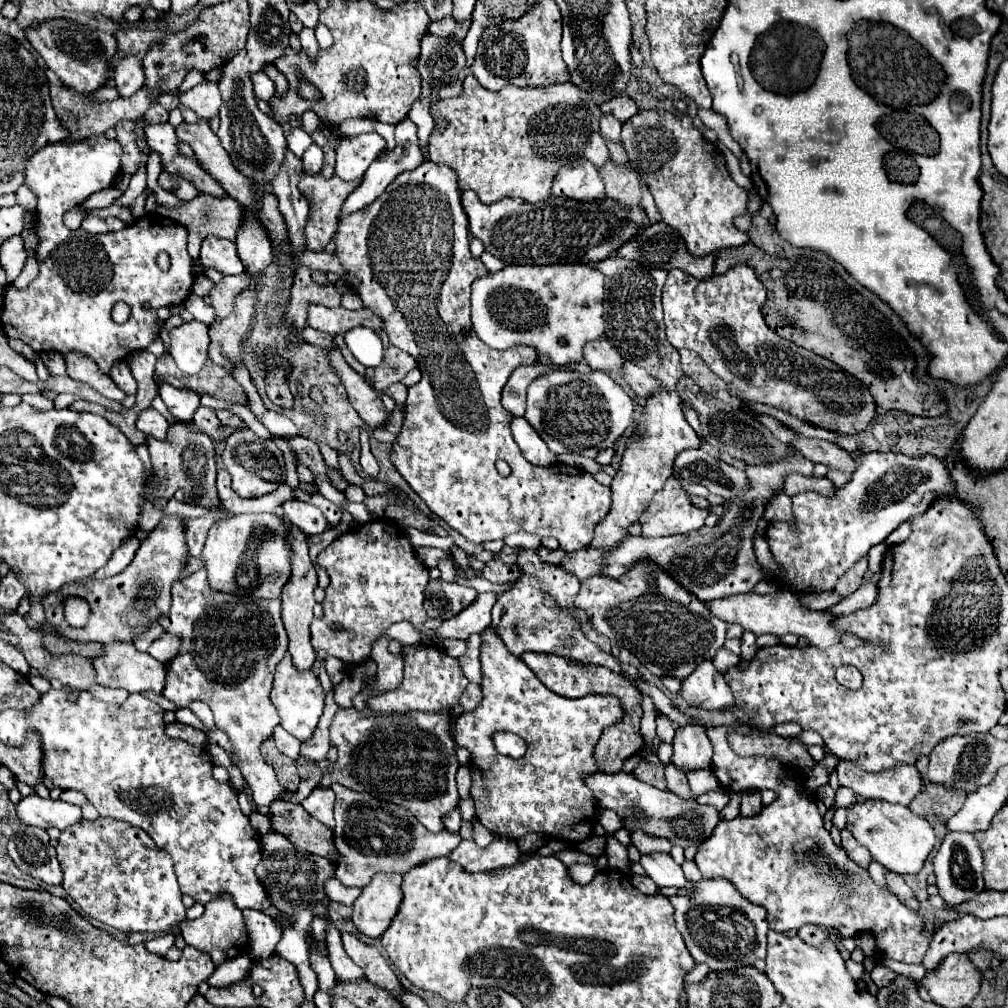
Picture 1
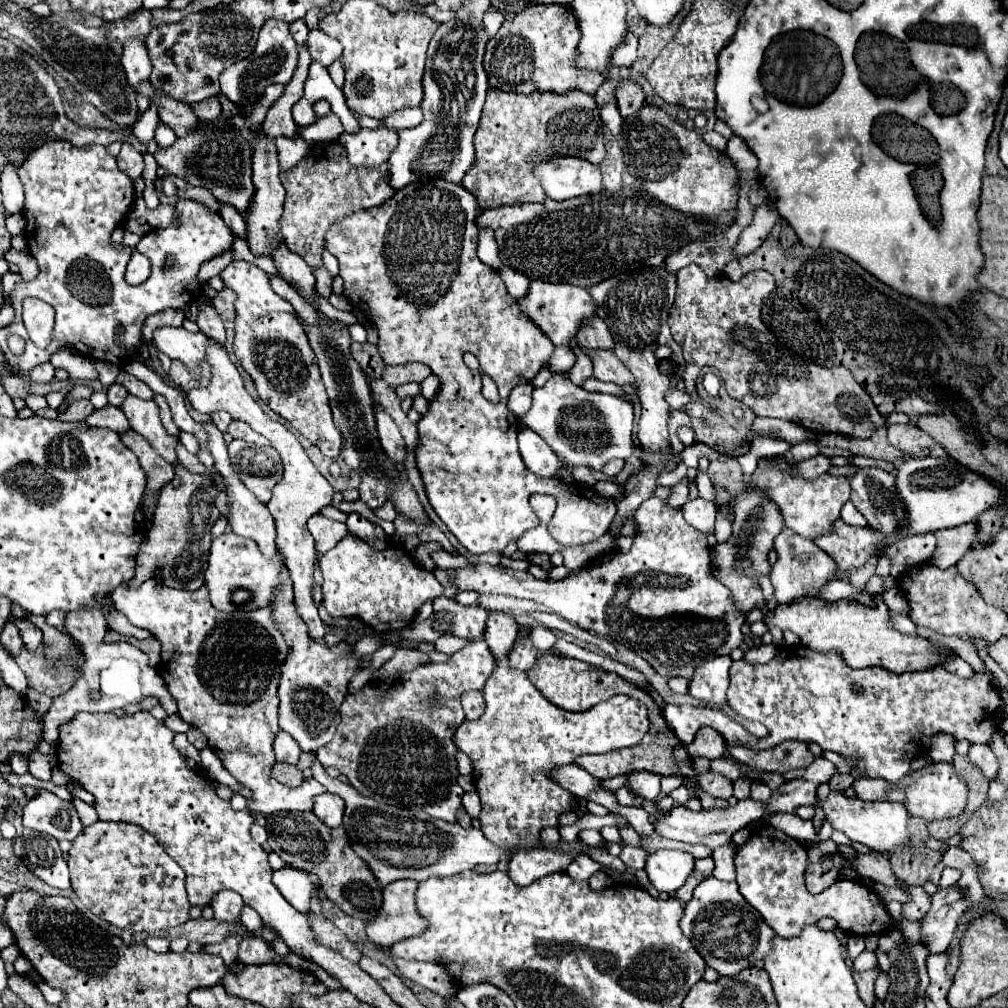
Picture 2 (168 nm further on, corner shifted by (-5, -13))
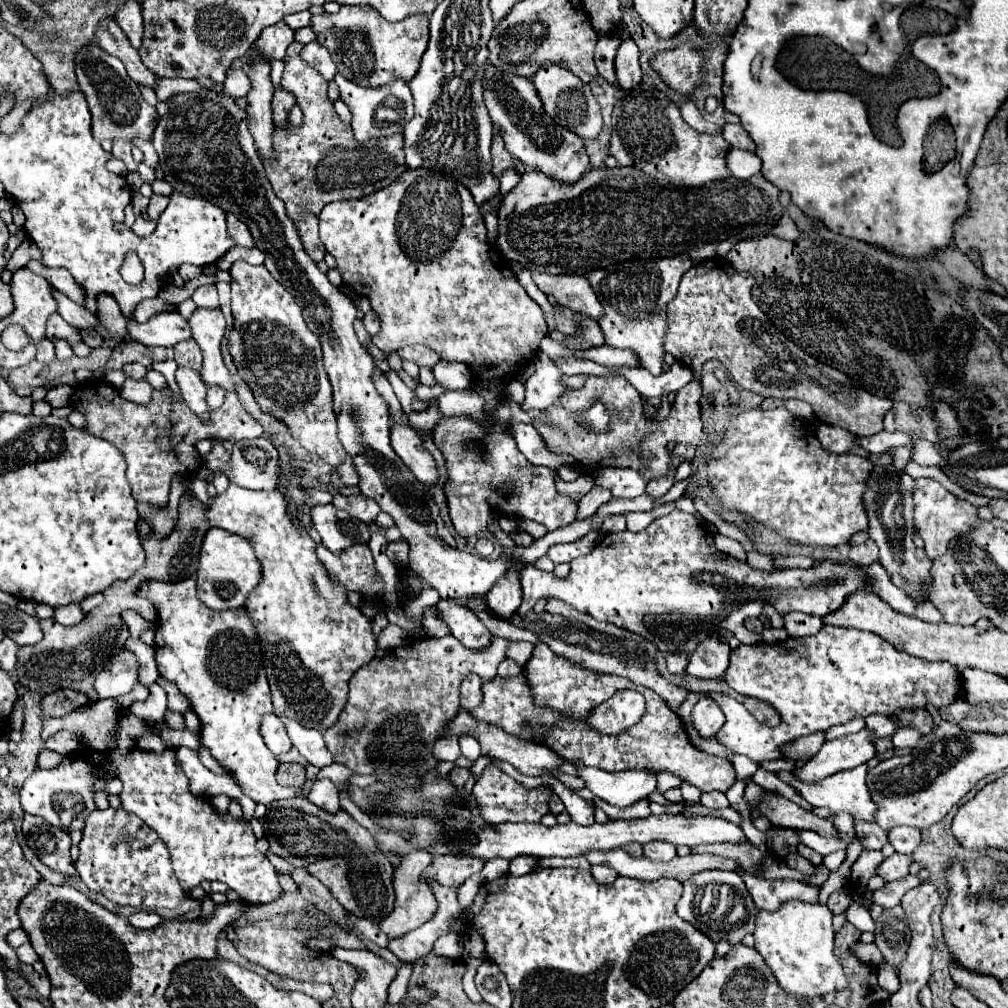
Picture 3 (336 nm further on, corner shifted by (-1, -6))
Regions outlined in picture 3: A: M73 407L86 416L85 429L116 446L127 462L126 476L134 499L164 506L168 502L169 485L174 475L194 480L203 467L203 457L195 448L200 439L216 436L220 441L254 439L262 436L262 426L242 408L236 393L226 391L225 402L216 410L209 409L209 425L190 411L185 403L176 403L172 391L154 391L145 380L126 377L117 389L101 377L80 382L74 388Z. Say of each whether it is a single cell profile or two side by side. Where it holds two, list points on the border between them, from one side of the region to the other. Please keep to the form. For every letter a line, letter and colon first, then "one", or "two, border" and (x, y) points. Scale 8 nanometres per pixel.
A: two, border (119, 389), (119, 393), (125, 399), (137, 405), (148, 405), (154, 391)

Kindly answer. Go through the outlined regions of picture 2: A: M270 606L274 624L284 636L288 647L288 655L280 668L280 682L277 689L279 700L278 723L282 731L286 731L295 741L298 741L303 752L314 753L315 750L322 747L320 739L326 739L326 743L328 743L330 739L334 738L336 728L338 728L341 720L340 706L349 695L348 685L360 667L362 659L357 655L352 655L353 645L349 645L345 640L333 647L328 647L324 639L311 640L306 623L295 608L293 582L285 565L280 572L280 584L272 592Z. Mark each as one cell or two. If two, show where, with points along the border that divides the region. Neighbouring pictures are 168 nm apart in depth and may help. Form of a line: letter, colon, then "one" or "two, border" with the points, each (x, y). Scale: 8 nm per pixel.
A: one

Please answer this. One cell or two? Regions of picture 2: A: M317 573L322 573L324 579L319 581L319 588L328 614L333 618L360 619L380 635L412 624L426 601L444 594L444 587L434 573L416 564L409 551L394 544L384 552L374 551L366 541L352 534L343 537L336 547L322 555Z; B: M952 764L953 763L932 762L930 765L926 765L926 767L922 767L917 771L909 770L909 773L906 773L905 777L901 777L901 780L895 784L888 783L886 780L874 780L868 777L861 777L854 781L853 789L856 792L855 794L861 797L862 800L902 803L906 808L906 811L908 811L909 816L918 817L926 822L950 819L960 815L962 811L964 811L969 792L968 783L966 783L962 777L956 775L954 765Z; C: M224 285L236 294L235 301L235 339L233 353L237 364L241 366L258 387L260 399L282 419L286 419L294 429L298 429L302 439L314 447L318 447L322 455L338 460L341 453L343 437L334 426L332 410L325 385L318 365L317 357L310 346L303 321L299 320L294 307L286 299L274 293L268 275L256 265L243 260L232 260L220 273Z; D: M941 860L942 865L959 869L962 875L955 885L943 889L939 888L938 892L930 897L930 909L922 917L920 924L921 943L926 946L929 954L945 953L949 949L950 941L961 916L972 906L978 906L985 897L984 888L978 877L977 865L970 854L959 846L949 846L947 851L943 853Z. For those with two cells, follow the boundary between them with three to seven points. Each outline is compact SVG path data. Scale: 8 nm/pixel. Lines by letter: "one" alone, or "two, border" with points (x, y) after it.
A: one
B: one
C: one
D: one

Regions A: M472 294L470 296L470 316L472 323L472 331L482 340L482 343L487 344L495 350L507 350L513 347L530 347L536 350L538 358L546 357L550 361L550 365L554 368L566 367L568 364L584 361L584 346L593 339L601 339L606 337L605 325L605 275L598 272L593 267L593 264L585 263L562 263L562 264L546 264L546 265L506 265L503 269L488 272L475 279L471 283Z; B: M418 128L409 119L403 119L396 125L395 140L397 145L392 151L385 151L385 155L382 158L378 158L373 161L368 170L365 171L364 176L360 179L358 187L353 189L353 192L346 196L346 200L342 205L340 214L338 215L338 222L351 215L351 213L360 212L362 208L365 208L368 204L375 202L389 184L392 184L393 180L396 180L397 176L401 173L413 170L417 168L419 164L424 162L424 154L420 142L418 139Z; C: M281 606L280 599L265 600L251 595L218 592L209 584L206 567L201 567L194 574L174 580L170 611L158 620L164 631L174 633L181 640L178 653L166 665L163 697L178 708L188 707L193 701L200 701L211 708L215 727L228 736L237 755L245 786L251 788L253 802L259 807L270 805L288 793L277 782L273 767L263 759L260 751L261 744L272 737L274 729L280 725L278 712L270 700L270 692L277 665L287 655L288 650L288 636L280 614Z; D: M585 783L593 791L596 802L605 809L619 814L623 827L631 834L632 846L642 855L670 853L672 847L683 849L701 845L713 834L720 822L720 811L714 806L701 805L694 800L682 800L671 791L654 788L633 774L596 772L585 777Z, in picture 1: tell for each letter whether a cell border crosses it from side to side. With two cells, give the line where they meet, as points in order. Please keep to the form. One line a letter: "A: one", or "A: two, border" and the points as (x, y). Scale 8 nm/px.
A: one
B: one
C: one
D: two, border (631, 834), (636, 829), (639, 829), (649, 835), (664, 837), (672, 846)

